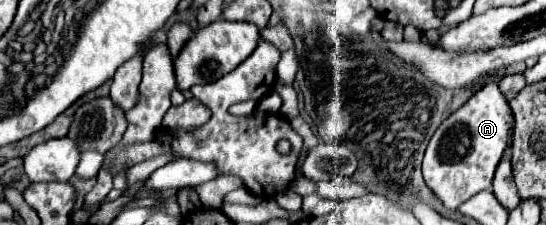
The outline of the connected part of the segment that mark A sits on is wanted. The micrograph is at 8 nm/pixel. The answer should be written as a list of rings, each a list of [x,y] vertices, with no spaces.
[[[486,83],[462,109],[452,113],[438,127],[428,143],[422,161],[422,173],[426,185],[434,191],[446,209],[456,209],[460,203],[492,185],[494,169],[506,149],[512,121],[512,111],[498,85]]]

